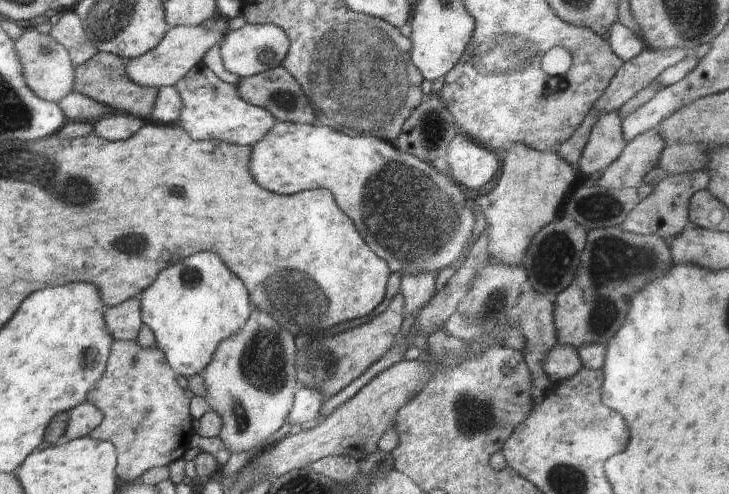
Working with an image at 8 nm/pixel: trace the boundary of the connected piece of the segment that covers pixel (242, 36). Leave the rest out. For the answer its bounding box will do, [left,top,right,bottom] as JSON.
[219,24,290,78]

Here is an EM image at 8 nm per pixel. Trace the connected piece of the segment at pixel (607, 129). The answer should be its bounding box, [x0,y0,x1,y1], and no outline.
[575,110,628,178]

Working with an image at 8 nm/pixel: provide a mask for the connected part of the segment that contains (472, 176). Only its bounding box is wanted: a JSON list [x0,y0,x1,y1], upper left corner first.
[445,135,498,192]

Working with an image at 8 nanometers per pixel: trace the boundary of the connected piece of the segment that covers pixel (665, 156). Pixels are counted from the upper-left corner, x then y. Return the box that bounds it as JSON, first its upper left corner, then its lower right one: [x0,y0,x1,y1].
[656,144,706,173]

